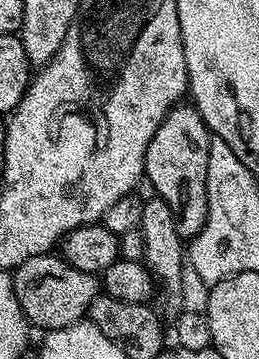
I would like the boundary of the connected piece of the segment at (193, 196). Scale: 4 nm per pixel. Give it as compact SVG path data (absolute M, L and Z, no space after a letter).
M183 102L166 115L164 122L160 122L146 151L145 179L147 181L150 179L150 184L154 187L153 195L170 204L172 214L176 218L176 230L184 238L193 238L196 234L200 234L208 218L208 150L211 139L211 130L197 108L193 103Z

